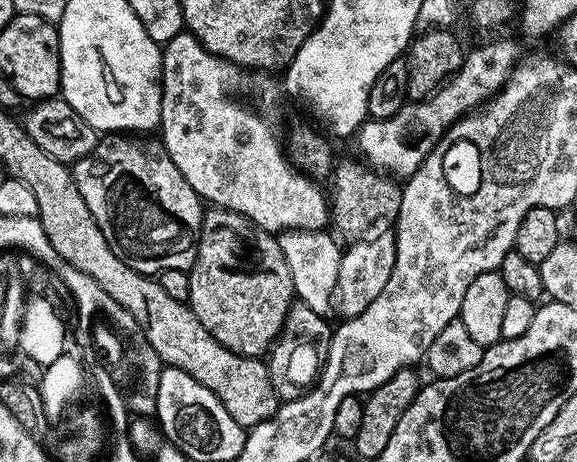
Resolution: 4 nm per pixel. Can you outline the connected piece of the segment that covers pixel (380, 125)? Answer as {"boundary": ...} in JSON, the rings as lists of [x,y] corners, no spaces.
{"boundary":[[[497,38],[494,42],[485,42],[474,50],[470,49],[461,67],[446,78],[432,94],[428,94],[426,98],[406,101],[393,113],[392,118],[366,120],[355,135],[357,150],[362,154],[358,155],[366,166],[394,179],[408,180],[437,147],[439,139],[444,138],[445,133],[460,118],[474,113],[494,94],[500,94],[522,54],[523,51],[509,38]]]}

